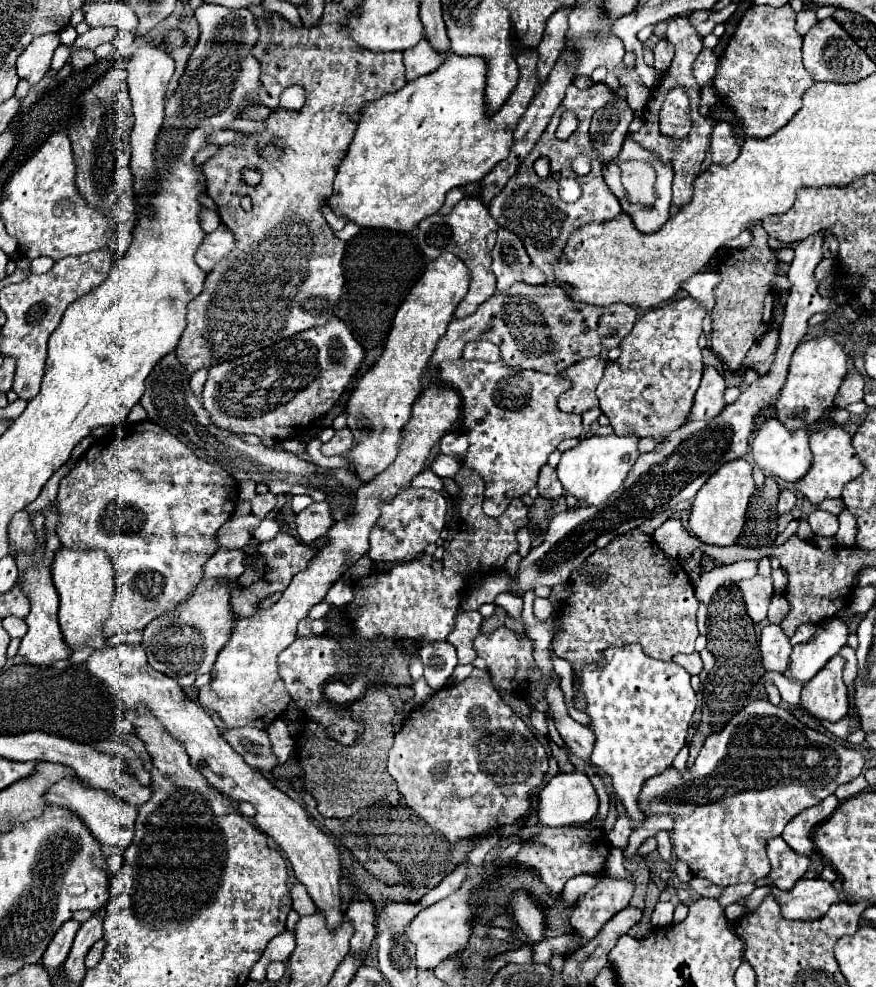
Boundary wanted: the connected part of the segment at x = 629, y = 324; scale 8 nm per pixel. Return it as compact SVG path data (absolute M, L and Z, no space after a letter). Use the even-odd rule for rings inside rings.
M517 282L507 292L491 296L473 314L455 318L449 324L447 334L439 340L439 346L429 360L429 368L425 370L421 384L425 390L433 382L441 362L461 358L465 344L471 340L489 340L497 344L501 360L511 368L559 374L583 358L601 356L603 350L617 348L633 330L635 320L637 312L627 304L597 308L571 300L559 286L531 286Z

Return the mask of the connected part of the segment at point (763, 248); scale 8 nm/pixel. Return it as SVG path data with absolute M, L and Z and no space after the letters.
M753 224L749 228L755 236L755 242L751 248L745 250L733 250L733 254L725 260L725 264L719 268L721 282L715 286L715 308L713 308L713 330L709 336L711 350L717 358L723 360L723 364L731 372L741 370L741 362L747 356L749 348L755 344L757 338L761 338L771 324L773 314L773 290L769 286L777 258L773 250L767 244L767 232L761 228L761 224Z

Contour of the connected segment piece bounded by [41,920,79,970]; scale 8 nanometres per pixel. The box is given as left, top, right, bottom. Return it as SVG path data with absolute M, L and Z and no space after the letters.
M67 920L67 924L63 924L63 928L59 928L59 932L53 936L51 944L47 946L47 952L43 954L41 964L45 968L59 970L63 966L63 962L71 950L77 928L79 928L79 922L75 922L75 920Z

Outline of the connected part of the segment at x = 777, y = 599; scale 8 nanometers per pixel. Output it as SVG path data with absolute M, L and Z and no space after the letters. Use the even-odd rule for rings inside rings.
M775 594L773 600L771 600L771 608L769 608L767 620L773 622L773 624L781 624L781 620L783 620L783 616L787 616L787 612L789 612L787 598L783 594Z

